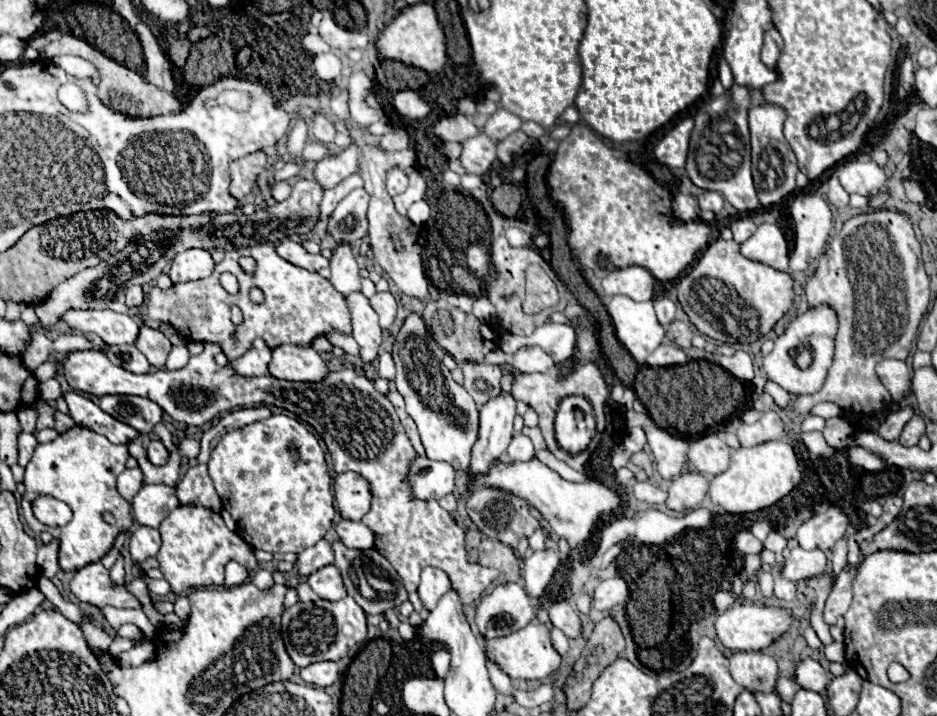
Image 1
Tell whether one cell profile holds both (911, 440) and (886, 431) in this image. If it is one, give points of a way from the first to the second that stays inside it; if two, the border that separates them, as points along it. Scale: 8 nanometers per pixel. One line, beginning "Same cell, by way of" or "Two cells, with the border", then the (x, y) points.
Two cells, with the border (899, 440), (900, 434), (902, 433), (904, 426), (906, 426), (906, 424), (912, 419), (912, 416), (914, 416), (914, 414), (917, 411)

